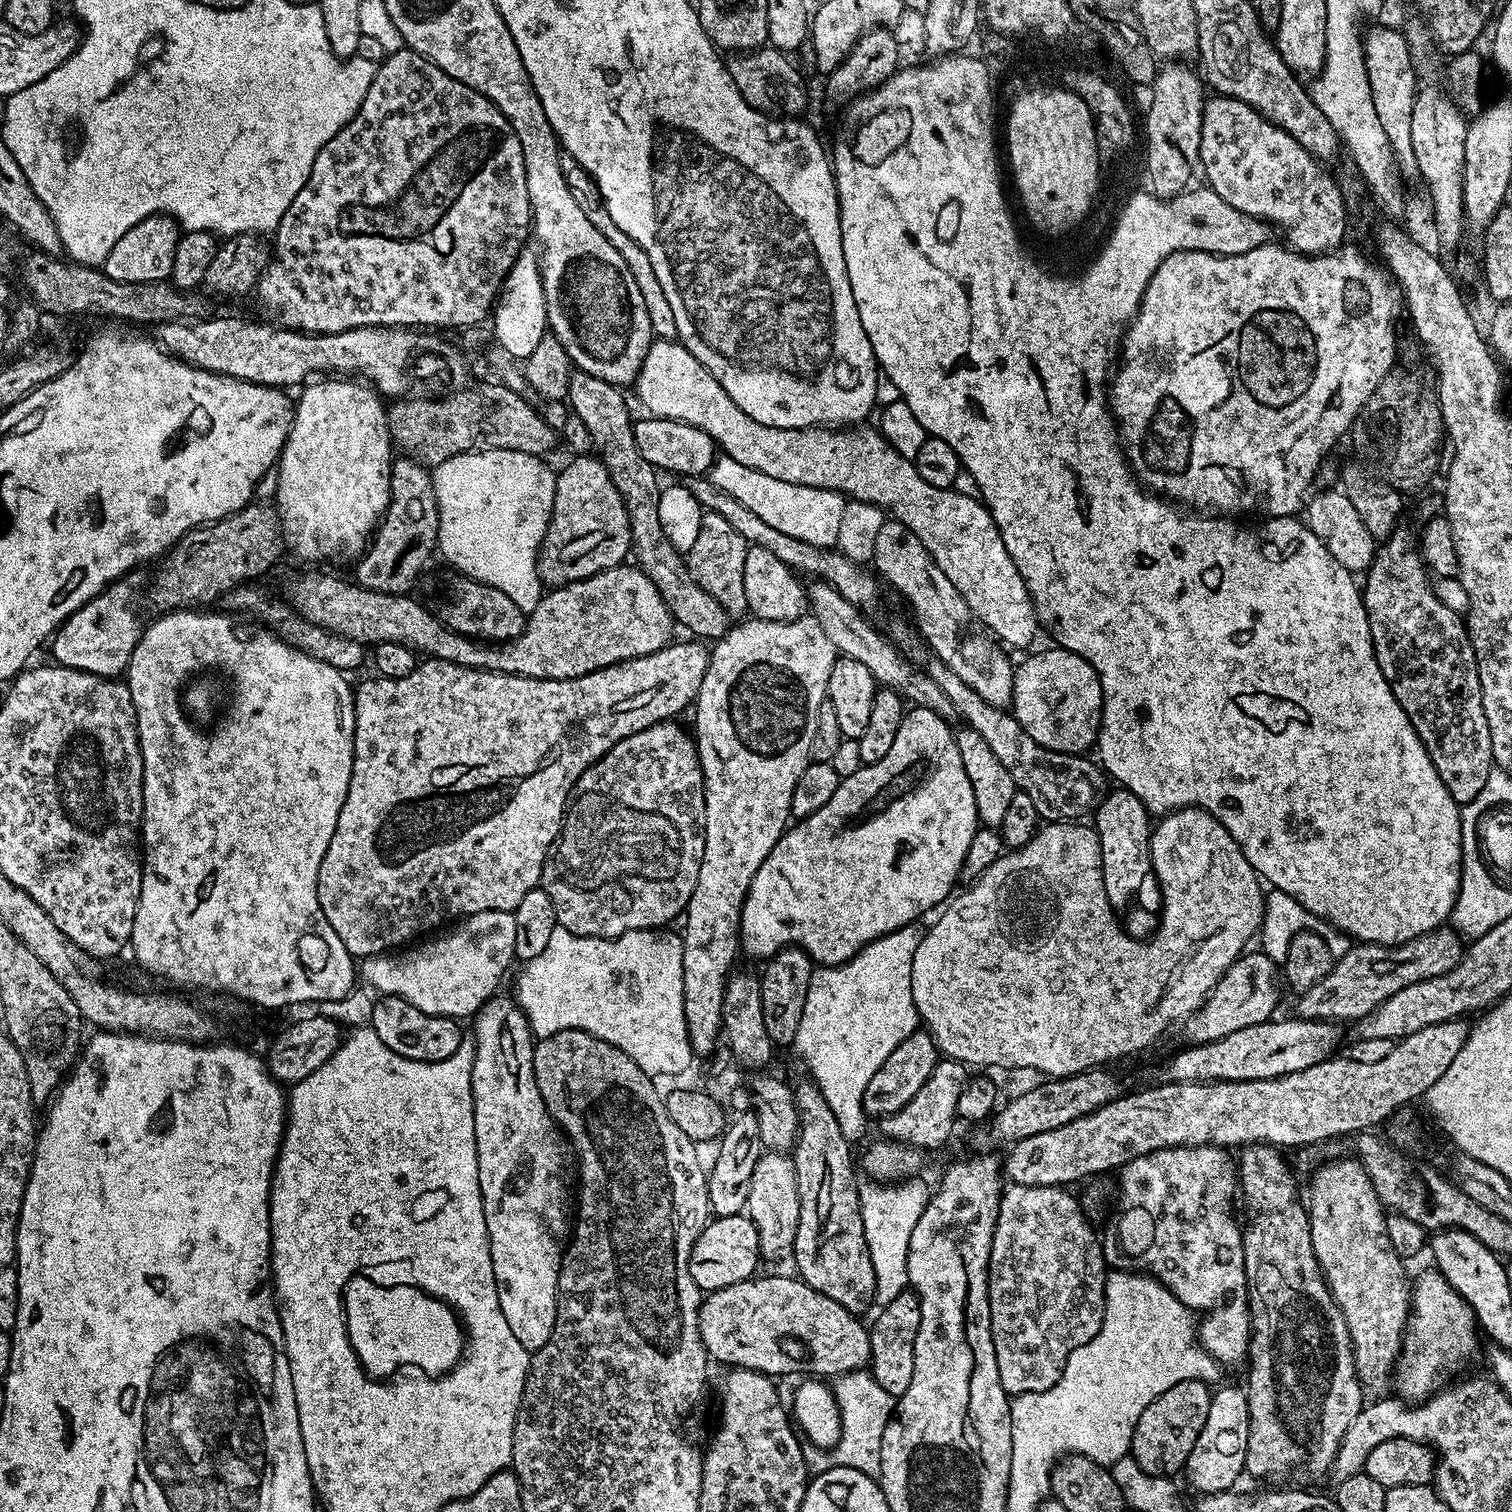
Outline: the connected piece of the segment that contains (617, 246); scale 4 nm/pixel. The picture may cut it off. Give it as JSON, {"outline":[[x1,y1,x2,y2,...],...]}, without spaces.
{"outline":[[567,154,561,155,560,165,562,174,574,194,574,202,578,202,578,206,582,206,582,214,586,214,586,218,590,218,590,222,594,222,594,226,598,226,598,230,606,238,606,242,610,242,610,246,614,246,614,250,618,250,622,254,622,258,626,258,626,266,630,266,630,274,634,274,634,282,638,282,638,290,642,293,642,302,646,302,646,314,650,314,653,337,662,340,676,340,674,310,670,306,670,302,666,302,666,290,662,290,662,285,658,283,658,278,654,275,654,266,650,266,650,258,646,254,646,250,642,250,642,246,638,246,638,242,634,242,634,238,630,238,630,234,622,234,622,229,614,226,614,218,610,218,610,214,606,210,604,201,600,198,598,186,592,181,591,174,575,158]]}

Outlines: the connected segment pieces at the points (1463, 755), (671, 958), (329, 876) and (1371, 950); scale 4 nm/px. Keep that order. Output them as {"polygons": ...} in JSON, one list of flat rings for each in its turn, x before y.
{"polygons":[[[1403,530,1393,532,1383,541,1365,576,1368,577,1362,580,1364,609,1378,666,1390,690,1394,690,1394,698,1398,698,1402,710,1406,710,1406,718,1410,718,1418,738,1430,754,1430,762,1434,762,1438,778,1442,778,1456,804,1468,804,1478,798,1482,786,1486,786,1486,778,1490,778,1494,770,1494,761,1490,726,1482,706,1482,682,1478,678,1476,651,1468,637,1467,623,1461,613,1450,610,1438,600,1415,535]],[[556,925,549,944,536,958,525,961,516,982,514,996,519,1009,527,1014,535,1037,549,1037,560,1030,582,1030,618,1046,643,1072,653,1077,676,1076,694,1061,692,1043,686,1030,682,1006,683,939,672,930,627,932,613,940,597,936,579,936]],[[688,638,685,644,676,643,669,642,662,650,658,650,654,654,646,654,633,660,623,660,617,664,606,666,597,672,569,680,535,680,529,676,511,676,505,672,484,672,481,668,467,668,461,664,451,664,445,660,428,658,417,663,416,669,410,674,406,674,406,678,375,678,376,680,364,680,360,685,357,683,354,688,354,766,350,774,350,786,346,790,346,802,342,802,342,814,338,814,338,826,334,826,334,838,330,838,330,846,326,846,326,854,322,858,322,866,318,870,318,902,322,906,322,914,326,918,326,922,330,922,330,926,334,926,334,934,338,934,338,938,342,938,342,946,346,946,349,954,354,958,367,958,391,953,393,950,436,930,431,930,431,928,438,927,443,920,448,920,451,916,467,918,479,912,489,912,490,910,511,912,516,909,518,902,522,902,522,897,525,894,530,894,530,890,534,890,539,885,540,875,544,869,544,859,549,856,556,843,556,837,560,835,560,828,564,825,564,813,568,806,569,795,581,774,594,761,604,757,615,744,622,742,622,738,630,738,630,734,638,734,642,730,646,730,651,724,659,724,662,720,679,717,679,712,687,704,689,707,695,701,698,690,702,686,702,678,706,678,710,652,696,638]],[[1448,926,1435,928,1433,932,1422,934,1405,944,1357,943,1333,963,1321,980,1299,993,1299,1015,1316,1020,1360,1021,1398,990,1454,970,1465,951,1466,944,1461,933]]]}

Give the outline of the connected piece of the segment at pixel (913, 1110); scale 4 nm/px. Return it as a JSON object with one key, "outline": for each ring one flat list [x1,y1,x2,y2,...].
{"outline":[[937,1059,934,1070,930,1078,926,1078,922,1090,918,1090,918,1094,914,1094,914,1098,910,1098,910,1102,906,1102,906,1106,902,1106,894,1114,879,1117,879,1135,885,1140,897,1140,899,1144,908,1144,921,1150,929,1150,928,1148,936,1148,939,1144,946,1143,952,1132,952,1123,957,1123,958,1120,956,1107,958,1094,962,1094,964,1089,964,1072,965,1065,959,1060]]}

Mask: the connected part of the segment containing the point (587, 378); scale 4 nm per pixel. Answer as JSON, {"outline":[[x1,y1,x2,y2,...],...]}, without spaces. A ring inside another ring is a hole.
{"outline":[[573,370,568,383,566,403,571,415,586,422,586,430,590,430,592,447,624,499,630,518,632,552,637,556,635,559,639,567,643,568,647,576,659,586,665,600,669,601,673,617,679,623,681,620,692,631,689,633,693,637,715,642,728,633,734,624,733,617,724,609,722,602,718,602,718,598,711,596,698,583,695,574,688,568,687,559,672,545,670,538,666,538,666,530,662,530,662,522,658,519,661,477,657,469,653,468,650,462,646,462,646,458,642,458,642,454,639,453,638,442,634,440,632,429,634,416,628,413,628,404,620,392,623,391,617,385,606,382,594,374]]}

